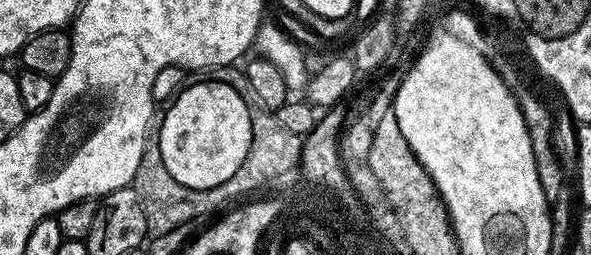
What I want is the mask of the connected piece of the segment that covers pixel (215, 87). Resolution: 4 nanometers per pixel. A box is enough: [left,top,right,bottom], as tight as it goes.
[162,82,251,186]

